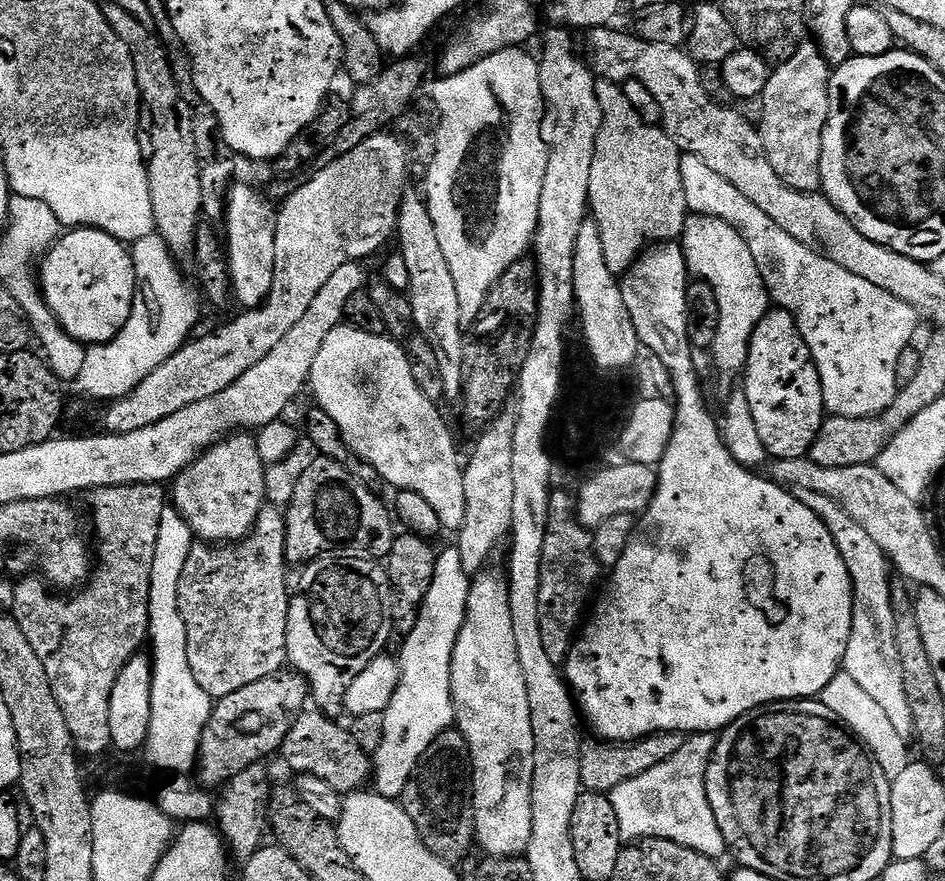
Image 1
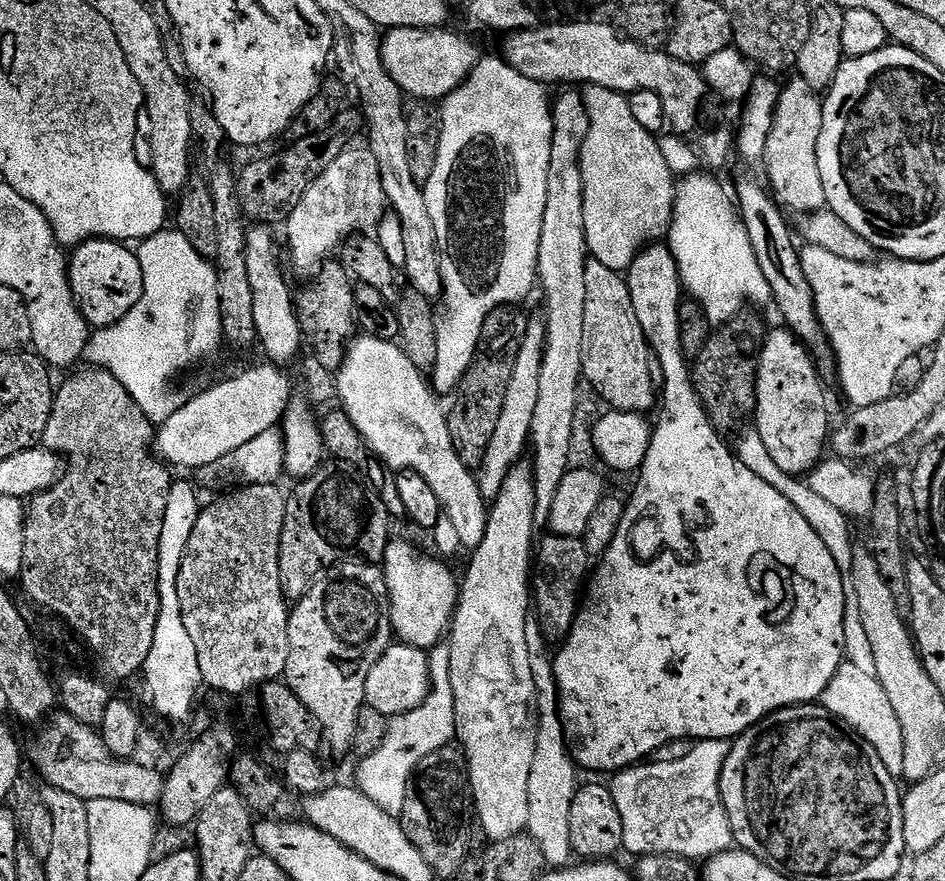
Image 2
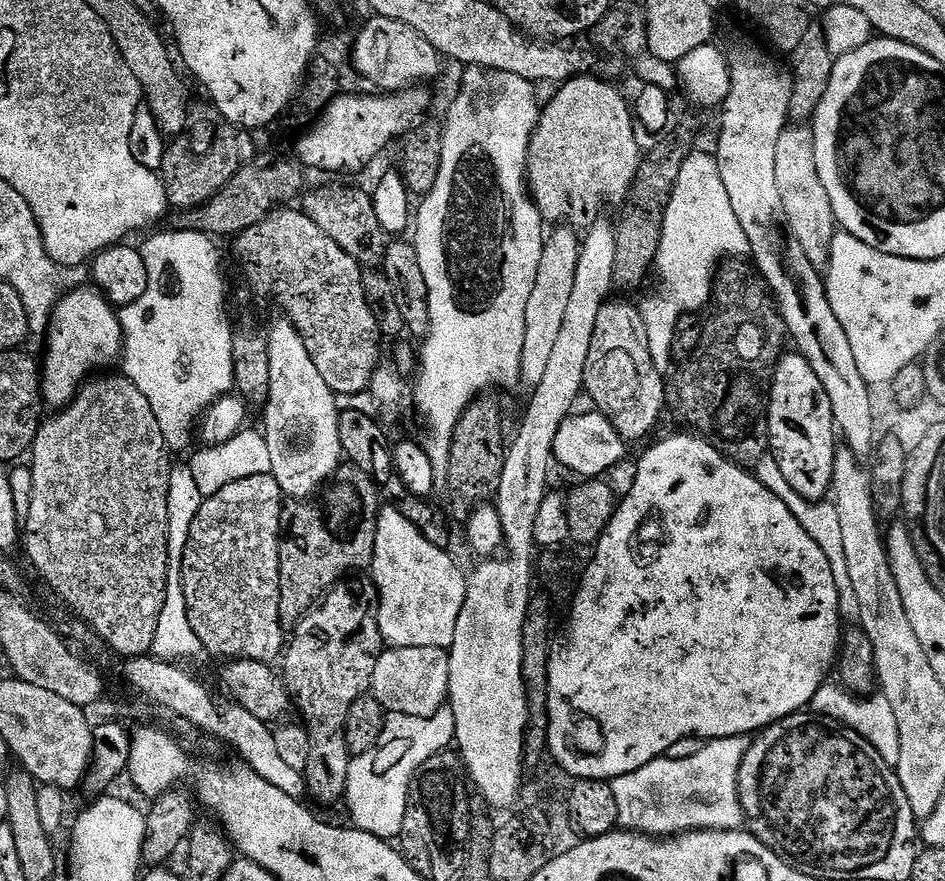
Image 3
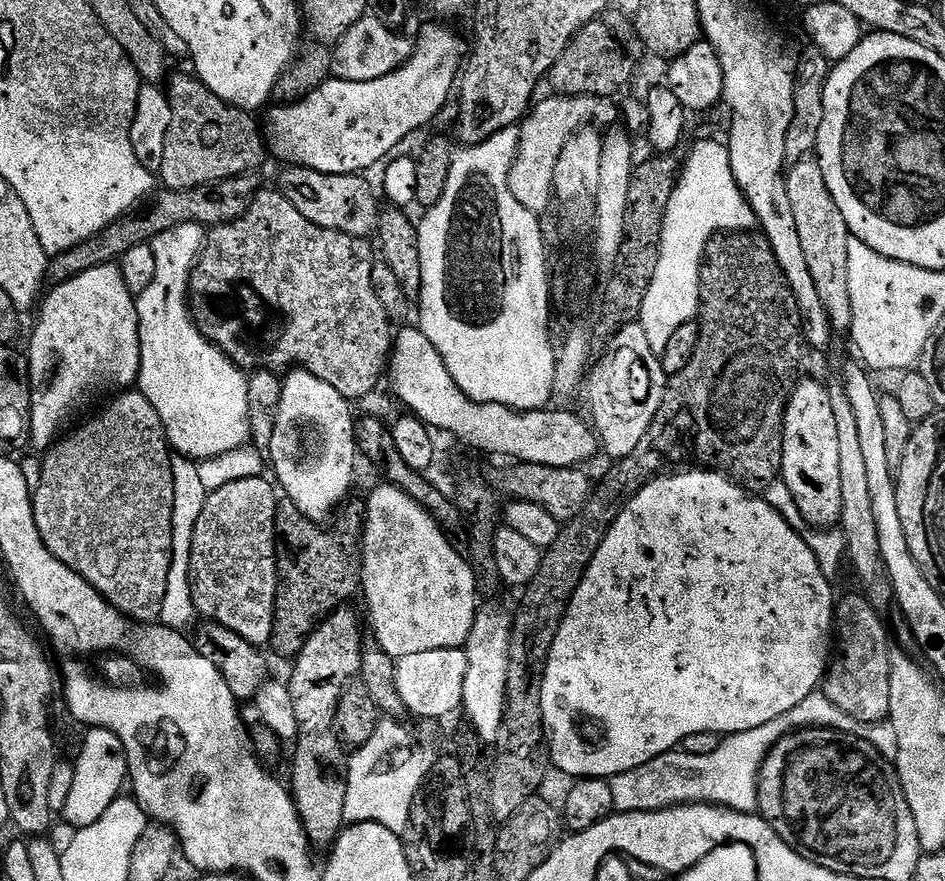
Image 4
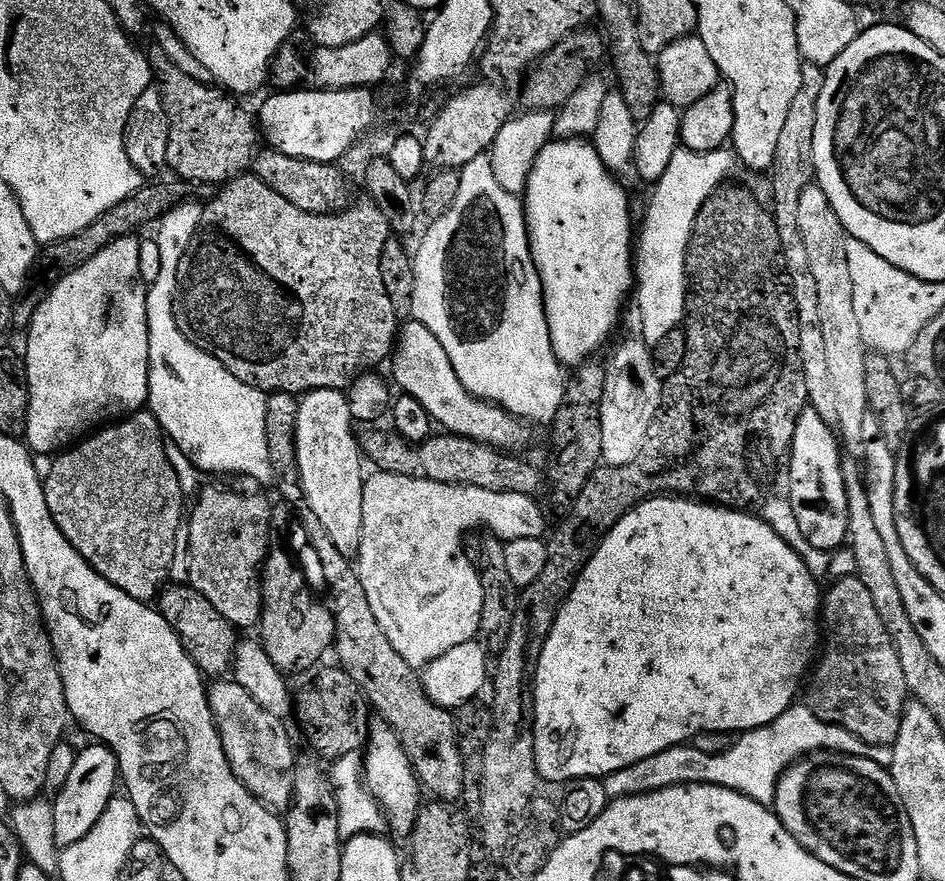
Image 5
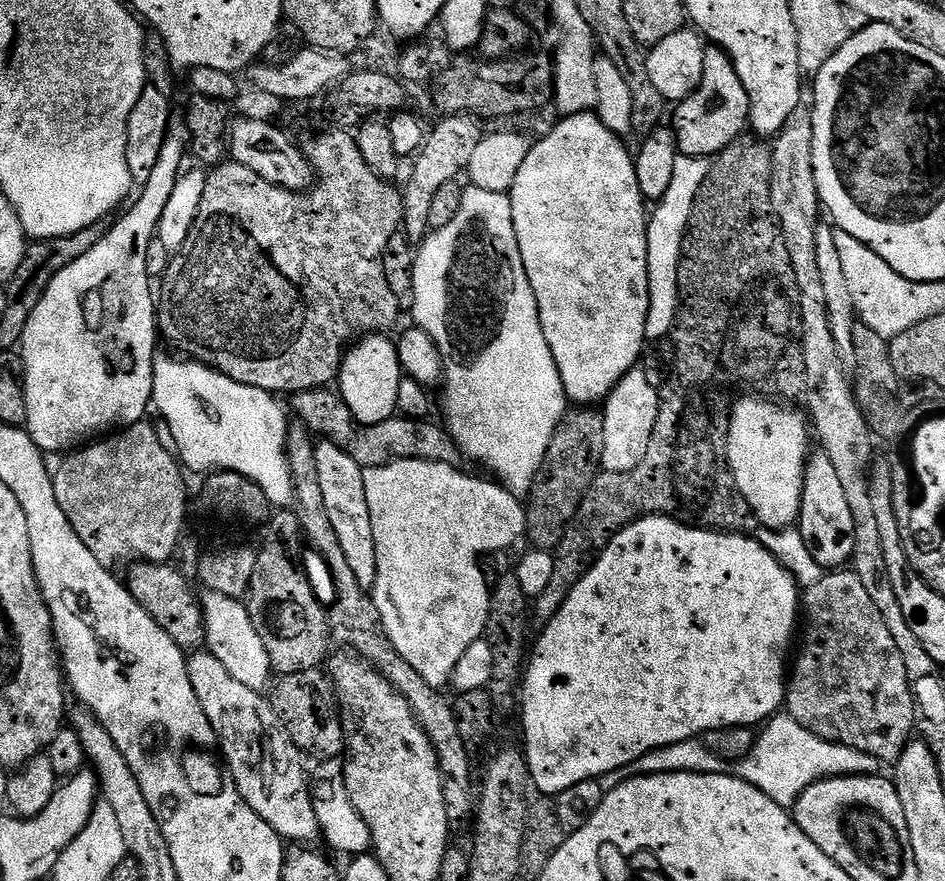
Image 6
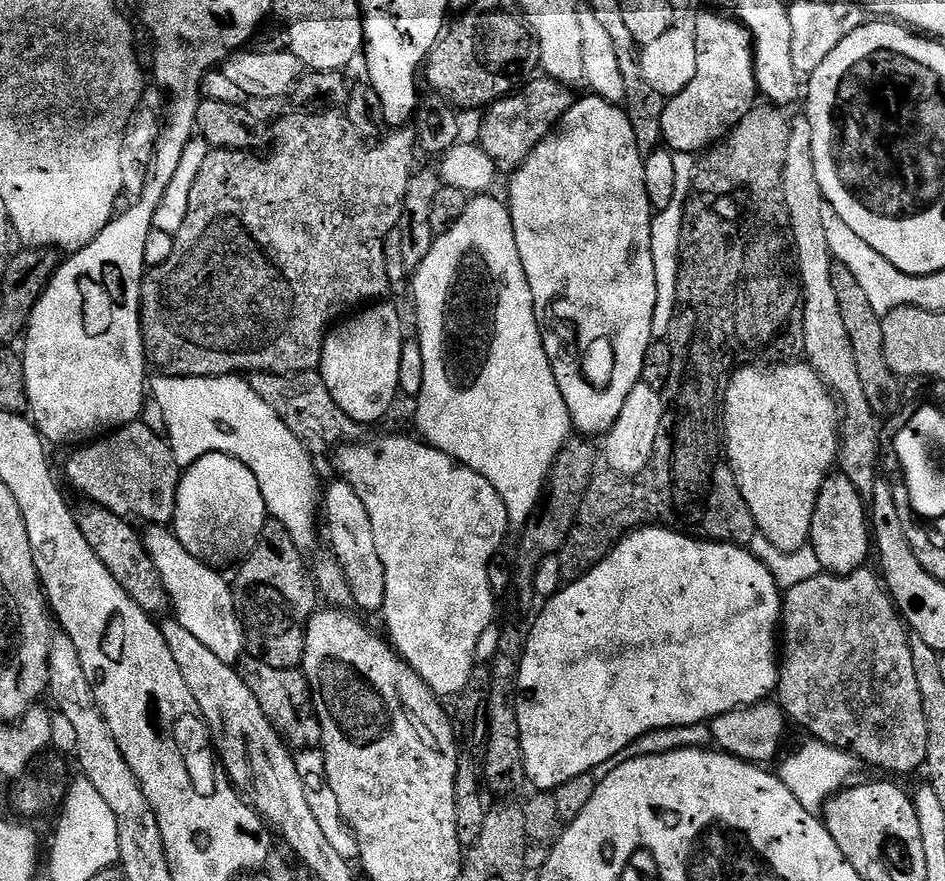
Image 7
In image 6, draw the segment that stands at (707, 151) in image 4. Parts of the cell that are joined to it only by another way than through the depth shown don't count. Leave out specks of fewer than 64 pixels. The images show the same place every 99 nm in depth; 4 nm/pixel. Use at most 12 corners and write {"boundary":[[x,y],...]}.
{"boundary":[[677,155],[647,228],[649,341],[671,333],[676,256],[704,164]]}

